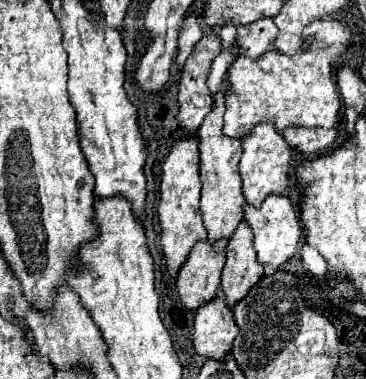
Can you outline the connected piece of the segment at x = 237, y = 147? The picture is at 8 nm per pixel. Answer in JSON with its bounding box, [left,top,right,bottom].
[198,83,242,243]

